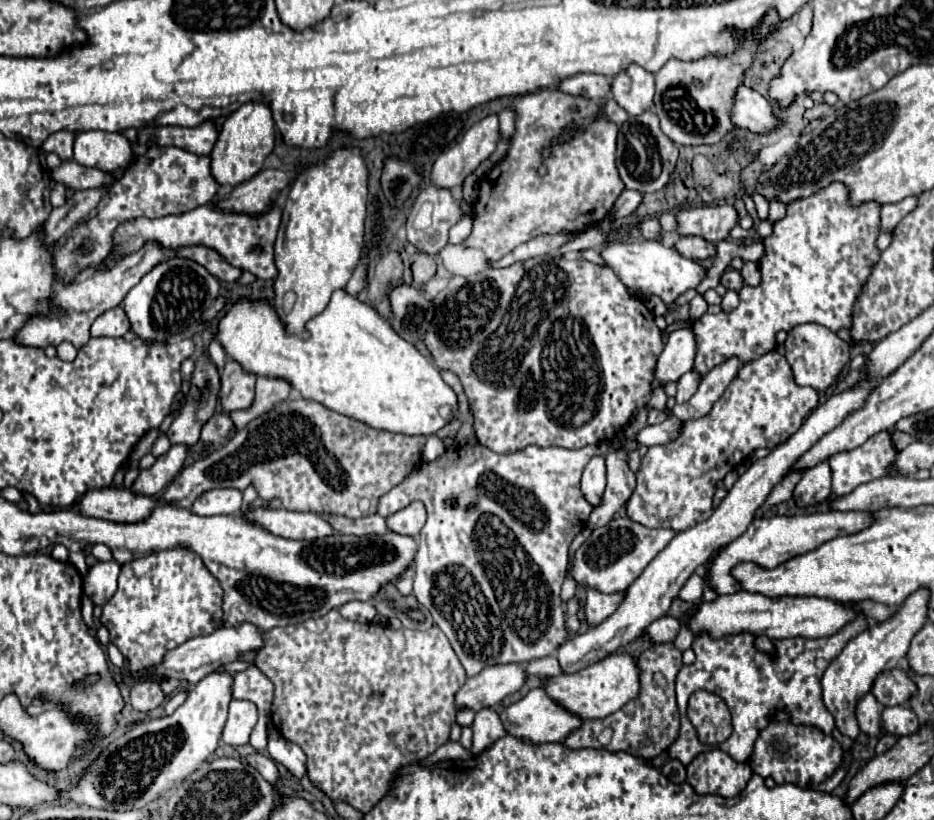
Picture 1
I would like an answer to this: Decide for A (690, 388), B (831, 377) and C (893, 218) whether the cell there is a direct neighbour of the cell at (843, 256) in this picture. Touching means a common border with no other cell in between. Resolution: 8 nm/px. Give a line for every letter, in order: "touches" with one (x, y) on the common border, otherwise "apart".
A: touches (698, 371)
B: touches (817, 324)
C: touches (880, 217)

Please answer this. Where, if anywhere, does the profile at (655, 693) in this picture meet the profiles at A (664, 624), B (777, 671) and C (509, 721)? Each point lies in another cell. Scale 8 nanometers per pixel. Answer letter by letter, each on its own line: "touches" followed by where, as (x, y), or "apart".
A: touches (663, 642)
B: touches (677, 708)
C: touches (572, 732)

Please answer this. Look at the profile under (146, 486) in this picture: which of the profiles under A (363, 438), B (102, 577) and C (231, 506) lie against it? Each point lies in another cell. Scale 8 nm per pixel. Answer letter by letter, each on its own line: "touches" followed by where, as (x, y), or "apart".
A: touches (171, 481)
B: apart
C: apart

